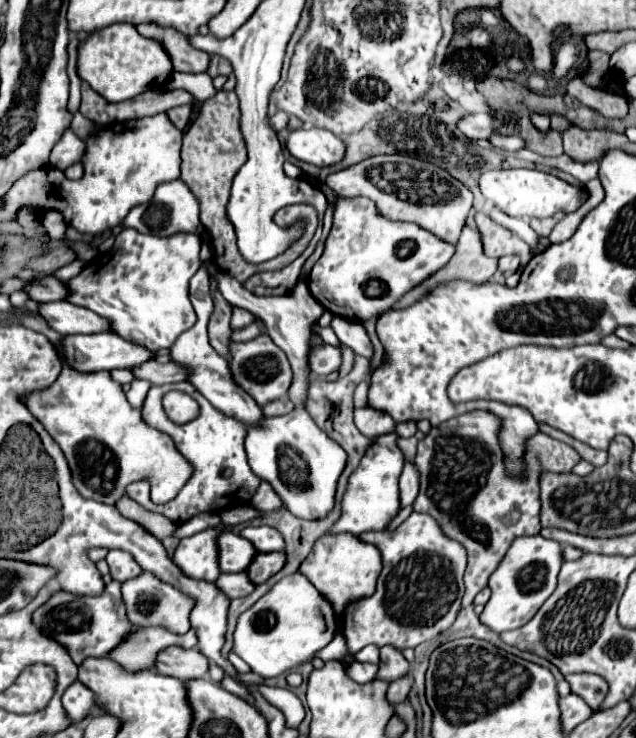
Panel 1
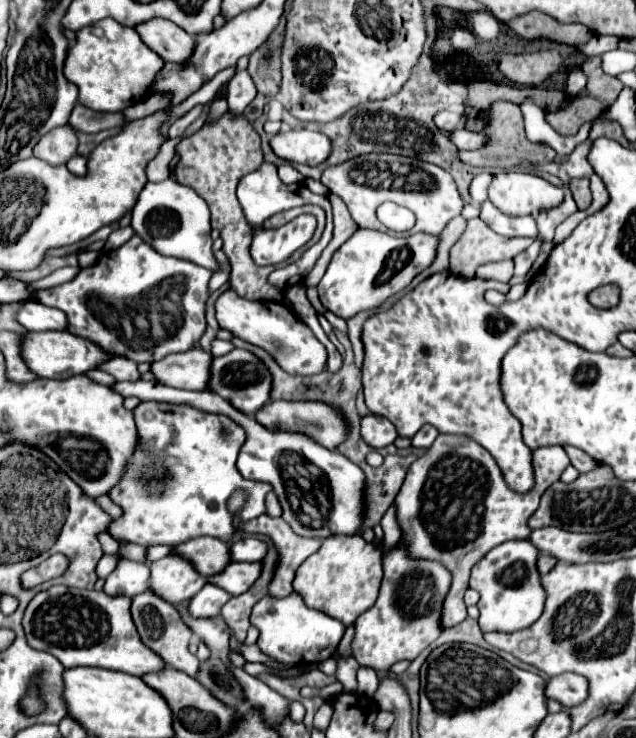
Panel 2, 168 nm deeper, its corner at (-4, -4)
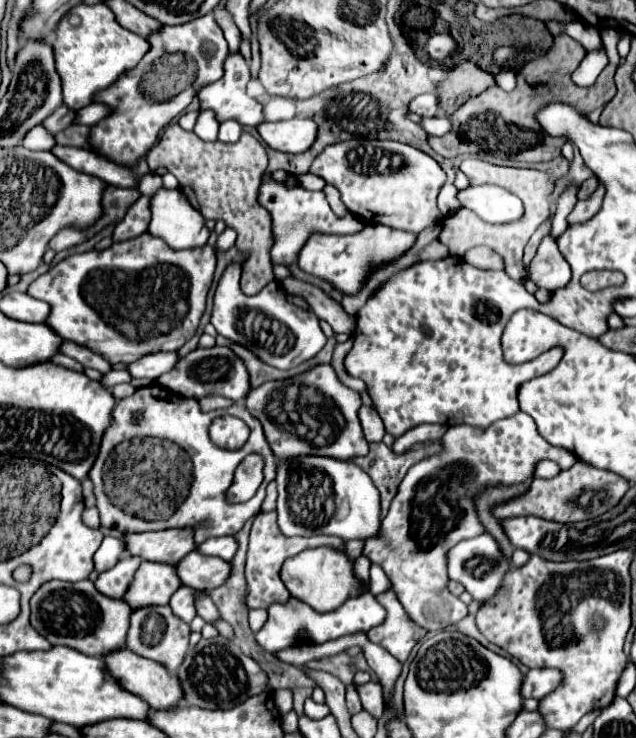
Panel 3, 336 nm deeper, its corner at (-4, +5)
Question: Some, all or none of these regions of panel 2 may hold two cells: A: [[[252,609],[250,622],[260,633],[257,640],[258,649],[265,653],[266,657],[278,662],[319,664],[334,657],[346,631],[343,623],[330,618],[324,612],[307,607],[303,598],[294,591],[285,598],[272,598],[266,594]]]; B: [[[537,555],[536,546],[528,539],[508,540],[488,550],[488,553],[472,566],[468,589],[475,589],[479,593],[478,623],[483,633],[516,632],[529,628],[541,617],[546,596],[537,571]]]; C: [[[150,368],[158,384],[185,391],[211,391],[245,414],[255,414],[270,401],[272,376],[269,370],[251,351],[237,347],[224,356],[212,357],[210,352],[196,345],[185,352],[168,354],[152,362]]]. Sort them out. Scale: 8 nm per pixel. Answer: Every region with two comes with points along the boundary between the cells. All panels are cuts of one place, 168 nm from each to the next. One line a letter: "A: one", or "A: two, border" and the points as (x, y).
A: one
B: one
C: two, border (212, 357), (209, 364), (209, 390)

